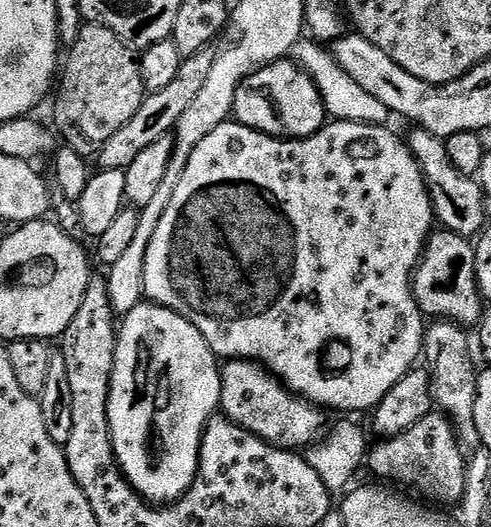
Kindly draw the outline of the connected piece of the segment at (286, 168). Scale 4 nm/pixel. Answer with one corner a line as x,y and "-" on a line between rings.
236,119
225,121
195,151
191,154
191,159
187,163
187,171
183,171
183,179
179,179
179,187
175,187
175,195
171,199
171,207
159,219
159,227
155,230
154,237
151,238
151,247
147,247
147,263
145,264
145,297
152,304
166,305
171,311
183,315
201,332
203,339
212,347
214,353
221,359
240,359
242,361
256,361
265,366
269,372
276,375
281,380
282,385
298,397
305,397
318,407
329,409
342,409
342,414
353,415
360,409
372,411
376,409
378,403
403,380
409,370
418,364
417,356
420,358
423,353
425,343
425,330
427,328
426,318
423,316
417,300
413,294
413,273
417,270
417,264
421,262
421,254
425,252
425,245
429,242
429,236
435,229
435,214
433,211
433,197
429,193
429,185
425,182
425,175
421,170
421,164
415,159
415,155
404,140
401,141
385,125
372,125
371,123
355,123
354,121
330,120
315,135
300,139
286,139
284,137
272,137
266,133
255,131
251,127
241,125

